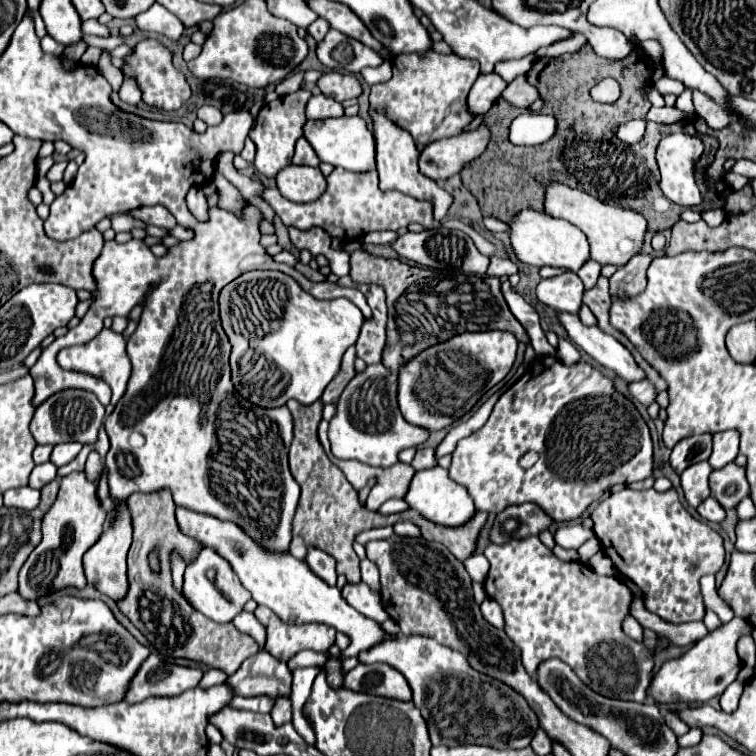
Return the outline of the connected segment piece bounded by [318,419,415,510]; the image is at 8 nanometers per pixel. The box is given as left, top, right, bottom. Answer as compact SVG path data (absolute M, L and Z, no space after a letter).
M322 419L318 426L318 438L328 458L337 464L347 480L353 484L353 488L363 490L369 488L369 496L366 500L368 510L378 510L379 507L389 498L403 498L409 490L411 476L415 470L409 464L395 464L391 468L373 468L358 460L339 460L331 453L328 439L329 422Z

